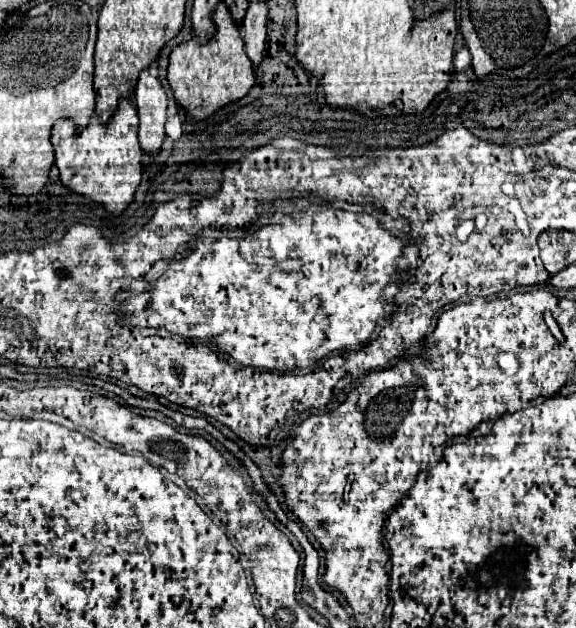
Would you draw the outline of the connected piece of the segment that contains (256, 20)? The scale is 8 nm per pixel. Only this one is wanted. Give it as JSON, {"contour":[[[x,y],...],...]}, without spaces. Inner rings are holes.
{"contour":[[[263,1],[249,3],[245,19],[241,23],[241,35],[245,41],[245,51],[253,61],[253,67],[257,67],[263,59],[265,35],[267,35],[265,25],[267,25],[267,5]]]}

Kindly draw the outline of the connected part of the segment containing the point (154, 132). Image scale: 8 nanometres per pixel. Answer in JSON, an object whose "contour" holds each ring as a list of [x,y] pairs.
{"contour":[[[143,69],[135,87],[135,109],[139,113],[139,143],[145,151],[157,153],[161,149],[161,143],[165,139],[165,111],[167,111],[167,93],[159,81],[159,77],[153,77],[149,69]]]}

